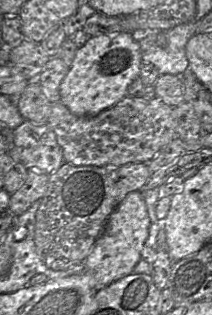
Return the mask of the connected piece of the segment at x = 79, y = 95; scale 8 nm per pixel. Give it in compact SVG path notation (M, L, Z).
M131 32L92 36L76 51L69 72L60 84L60 101L69 109L70 112L77 116L95 116L114 106L128 95L127 88L134 79L139 78L142 62L140 43L133 37Z

